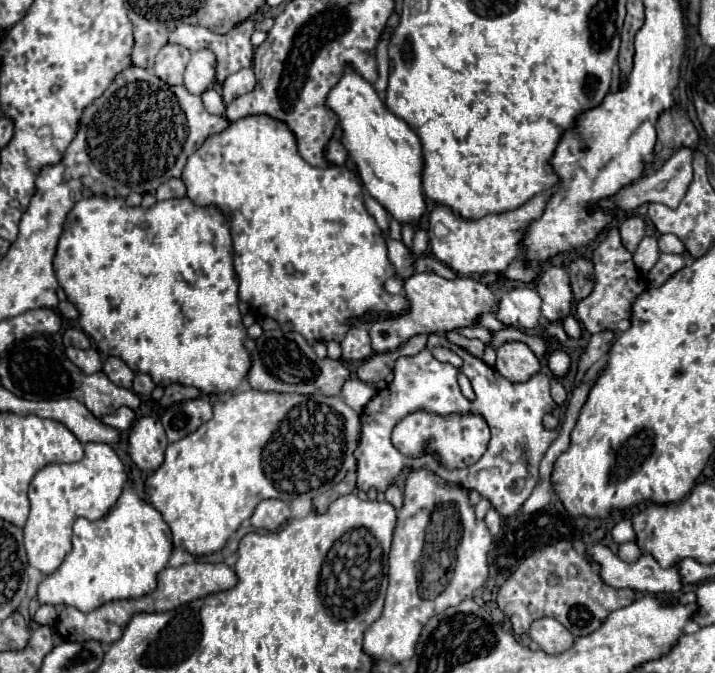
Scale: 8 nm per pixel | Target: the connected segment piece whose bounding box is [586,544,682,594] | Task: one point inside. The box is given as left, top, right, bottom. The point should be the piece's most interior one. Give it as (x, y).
(646, 575)

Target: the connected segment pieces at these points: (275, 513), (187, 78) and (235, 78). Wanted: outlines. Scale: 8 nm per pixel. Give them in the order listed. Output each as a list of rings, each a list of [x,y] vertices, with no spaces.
[[[262,500],[250,522],[254,528],[262,528],[262,530],[270,530],[270,532],[276,532],[284,522],[288,522],[292,516],[290,516],[290,506],[282,500]]]
[[[198,50],[192,54],[186,74],[184,74],[184,86],[190,94],[202,94],[210,88],[216,74],[216,56],[210,50]]]
[[[244,68],[244,70],[238,70],[238,72],[230,74],[222,84],[224,104],[230,104],[234,98],[250,92],[254,86],[256,86],[256,78],[254,78],[254,72],[250,68]]]

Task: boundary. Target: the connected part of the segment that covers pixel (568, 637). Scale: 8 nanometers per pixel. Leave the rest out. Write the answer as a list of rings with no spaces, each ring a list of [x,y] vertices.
[[[540,618],[532,622],[530,638],[546,652],[546,654],[560,654],[570,650],[574,644],[574,636],[554,618]]]

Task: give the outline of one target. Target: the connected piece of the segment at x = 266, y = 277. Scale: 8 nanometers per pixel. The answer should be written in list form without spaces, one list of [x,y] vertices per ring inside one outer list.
[[[266,114],[246,116],[246,118],[236,120],[236,122],[230,122],[222,132],[208,136],[204,140],[204,144],[192,156],[188,156],[180,178],[186,186],[186,196],[192,202],[196,202],[198,206],[208,206],[208,204],[218,206],[230,218],[232,244],[234,244],[234,270],[240,278],[240,300],[246,302],[260,316],[268,316],[268,318],[276,320],[282,330],[302,334],[310,346],[314,346],[318,342],[330,342],[330,340],[342,342],[344,334],[350,328],[360,326],[366,320],[372,322],[372,320],[378,320],[384,316],[400,316],[400,314],[406,314],[410,310],[410,302],[406,296],[392,296],[384,290],[384,282],[388,278],[394,278],[396,272],[388,260],[386,240],[384,240],[380,228],[376,226],[376,220],[364,208],[364,190],[362,190],[360,178],[352,170],[348,170],[346,166],[316,168],[316,166],[310,166],[308,162],[304,162],[302,156],[298,154],[298,146],[296,146],[296,138],[294,138],[292,130],[284,122],[274,120]]]

